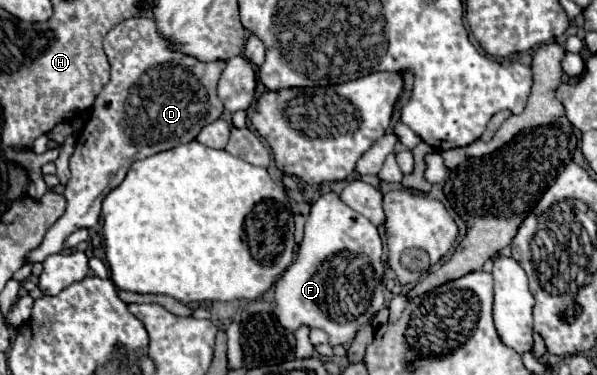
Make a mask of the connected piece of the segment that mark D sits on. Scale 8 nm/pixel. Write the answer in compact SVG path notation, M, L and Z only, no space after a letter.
M130 17L126 21L122 21L120 25L116 25L104 39L104 51L108 55L112 73L110 73L110 81L106 83L106 87L98 93L96 97L96 113L94 113L94 105L92 105L92 117L86 123L82 135L80 135L80 145L76 145L72 157L70 157L70 171L72 177L66 185L64 197L68 201L66 205L66 213L48 229L42 245L38 249L34 249L26 261L36 263L36 261L44 261L48 255L56 255L64 251L64 241L78 229L90 229L98 223L100 217L100 203L104 199L104 195L114 189L114 185L118 185L124 177L124 173L130 169L132 161L150 157L154 153L172 149L180 143L188 143L192 141L200 129L212 121L216 121L222 115L222 101L216 95L216 83L220 79L220 73L226 65L226 61L200 61L196 57L190 57L182 51L174 51L170 47L170 41L162 37L162 33L156 27L156 19L154 17Z

